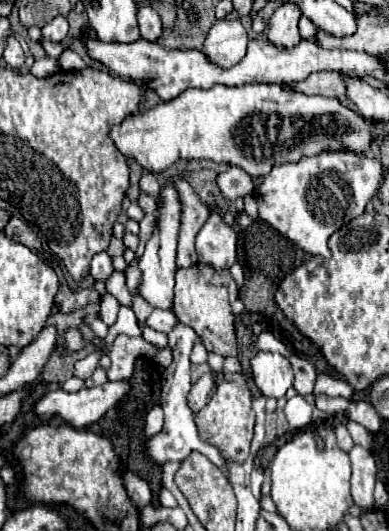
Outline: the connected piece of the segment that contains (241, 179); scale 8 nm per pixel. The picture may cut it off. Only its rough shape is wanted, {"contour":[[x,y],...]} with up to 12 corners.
{"contour":[[240,167],[216,177],[230,201],[254,191],[252,177]]}

